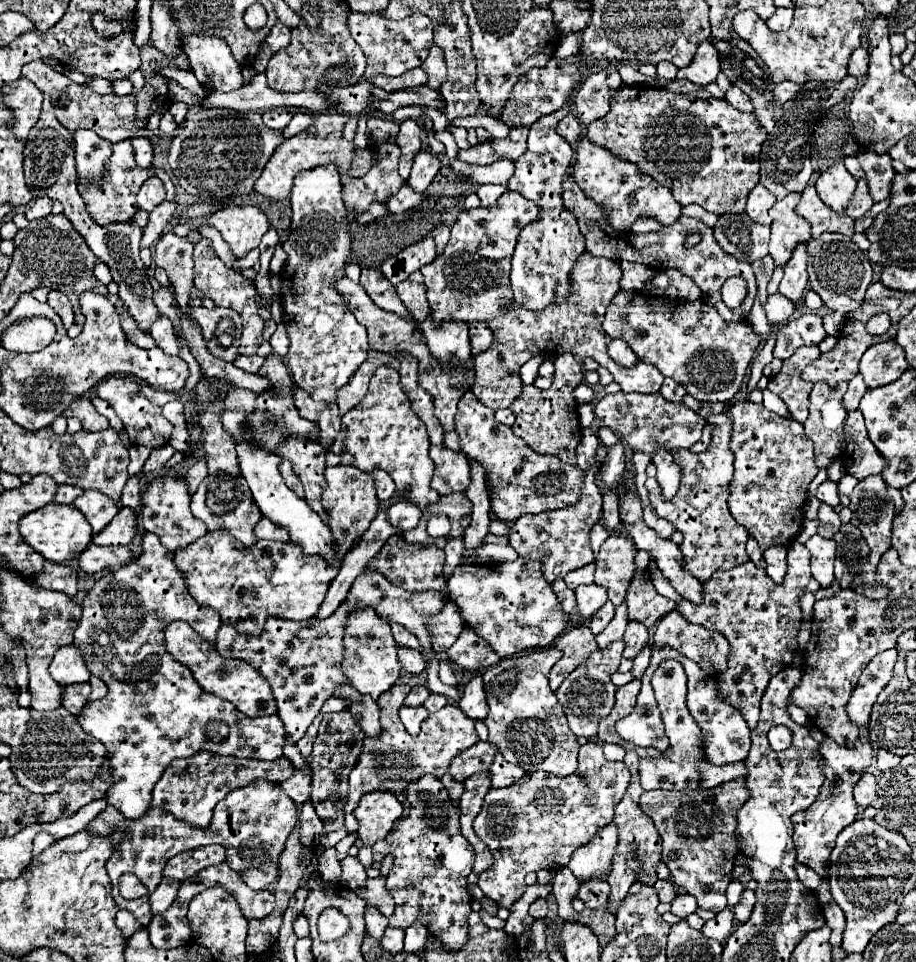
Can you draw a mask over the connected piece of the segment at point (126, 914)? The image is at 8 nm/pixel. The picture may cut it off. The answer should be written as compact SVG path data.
M118 911L118 915L116 915L116 925L118 925L118 929L124 931L126 937L132 937L136 931L142 929L142 925L138 923L138 919L136 919L130 911Z

